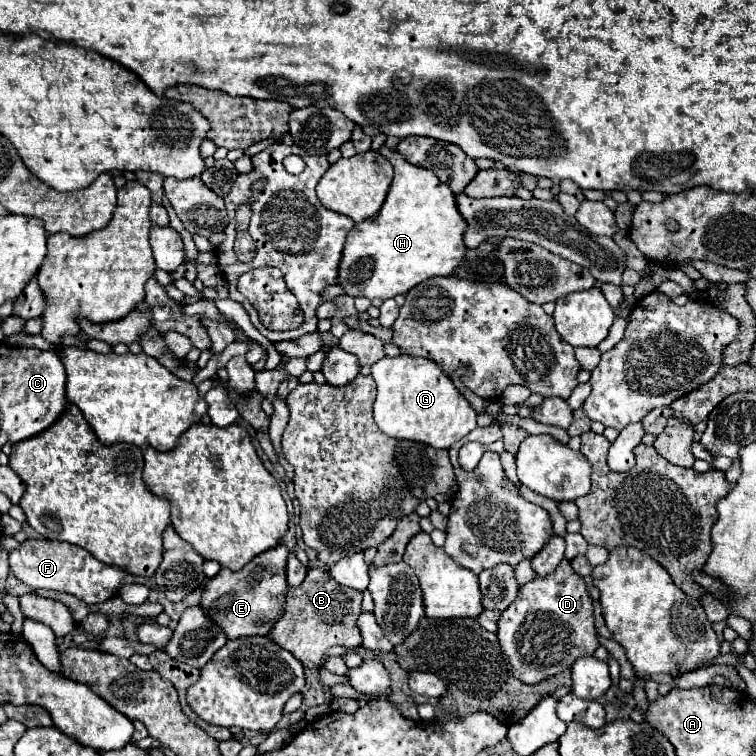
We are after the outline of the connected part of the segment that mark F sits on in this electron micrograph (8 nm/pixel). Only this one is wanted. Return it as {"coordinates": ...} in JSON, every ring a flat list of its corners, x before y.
{"coordinates":[[28,539,20,543,10,553,10,571,22,583,34,589,52,589,52,591,70,593,88,605,104,603,106,599,114,597,120,581,126,577,126,571,100,563,82,547,60,541,36,541,36,539]]}

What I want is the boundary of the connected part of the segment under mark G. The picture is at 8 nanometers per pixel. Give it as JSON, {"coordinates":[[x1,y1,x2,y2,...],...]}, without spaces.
{"coordinates":[[384,357,372,365,378,383,374,419,380,431,394,439,418,441,436,449,450,449,476,427,476,411,458,393,454,383,436,363,424,357]]}

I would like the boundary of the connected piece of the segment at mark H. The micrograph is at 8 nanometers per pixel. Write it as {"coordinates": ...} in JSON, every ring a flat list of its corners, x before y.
{"coordinates":[[384,147,380,153,384,153,384,157,394,167,392,185,378,215,362,223,356,223,348,233,336,283,350,297,368,297,384,301,396,295,406,295,412,287,426,281,428,277,450,277,466,253,466,245,462,241,466,221,456,211,456,199,450,187,444,185,436,175,432,175,432,171,408,163,396,149]]}

